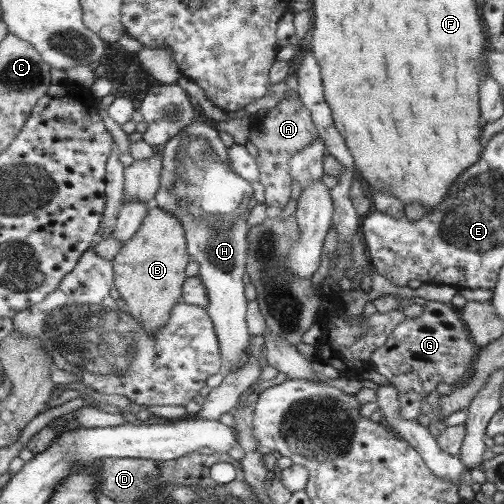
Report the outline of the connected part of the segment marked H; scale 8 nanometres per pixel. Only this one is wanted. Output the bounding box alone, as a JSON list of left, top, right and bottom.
[152,118,255,374]

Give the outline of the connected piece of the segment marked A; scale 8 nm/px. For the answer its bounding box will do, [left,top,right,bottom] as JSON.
[248,92,317,209]

